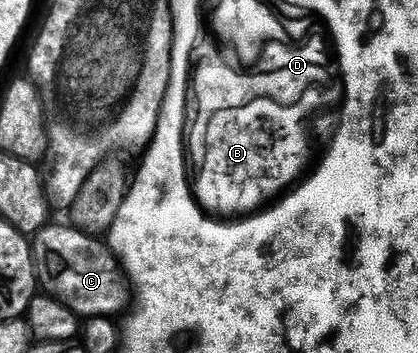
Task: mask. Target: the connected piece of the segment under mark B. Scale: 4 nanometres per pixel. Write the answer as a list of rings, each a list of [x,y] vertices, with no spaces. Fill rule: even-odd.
[[[212,94],[212,109],[192,109],[192,122],[188,127],[188,163],[192,168],[192,194],[199,207],[210,217],[246,217],[277,200],[287,189],[303,178],[302,170],[310,159],[310,127],[302,119],[294,119],[294,127],[282,127],[286,115],[272,103],[246,103],[232,107],[224,97]],[[282,131],[286,143],[294,151],[282,155]]]

